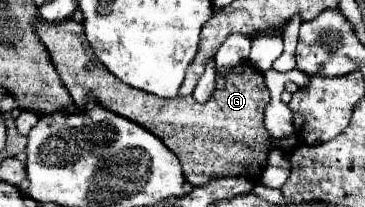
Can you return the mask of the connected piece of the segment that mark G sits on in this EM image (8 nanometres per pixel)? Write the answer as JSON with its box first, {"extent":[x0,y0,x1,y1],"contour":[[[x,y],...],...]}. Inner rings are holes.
{"extent":[35,18,271,186],"contour":[[[73,18],[63,22],[39,20],[35,24],[35,32],[47,48],[51,62],[79,112],[85,112],[87,98],[93,92],[95,100],[105,106],[105,110],[111,110],[113,114],[119,114],[153,132],[179,158],[183,176],[189,184],[203,186],[211,178],[219,176],[245,176],[255,182],[261,176],[269,156],[269,134],[263,124],[263,114],[271,96],[265,86],[263,72],[251,62],[241,62],[225,76],[217,76],[213,96],[199,104],[193,96],[159,98],[149,92],[139,92],[123,84],[119,78],[113,78],[101,62],[91,60],[83,22]]]}

